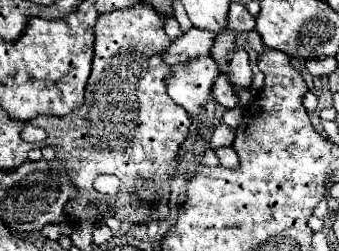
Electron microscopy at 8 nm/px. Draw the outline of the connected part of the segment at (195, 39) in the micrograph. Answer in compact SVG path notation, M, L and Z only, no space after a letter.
M190 28L186 34L176 38L166 52L162 52L162 60L170 64L186 62L186 58L198 58L210 54L210 34L206 30Z

